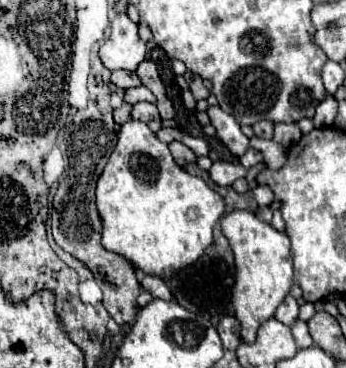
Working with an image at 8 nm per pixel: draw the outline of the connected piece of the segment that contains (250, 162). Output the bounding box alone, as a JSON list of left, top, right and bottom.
[238,148,262,168]

